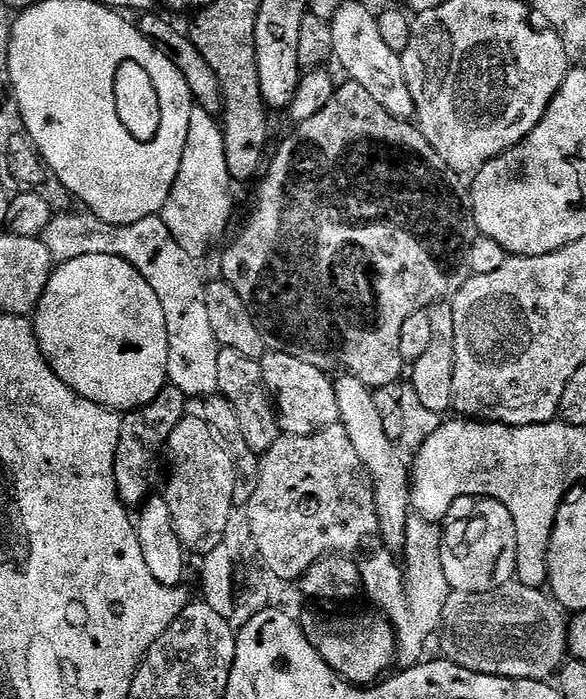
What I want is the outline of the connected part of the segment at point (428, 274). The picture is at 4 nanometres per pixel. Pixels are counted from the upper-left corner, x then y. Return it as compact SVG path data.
M353 80L344 82L344 85L341 83L318 114L301 121L296 127L298 128L285 138L281 148L277 150L276 157L256 192L256 205L240 232L240 252L228 252L221 258L219 275L225 282L232 284L234 290L238 290L238 296L246 302L265 345L271 351L290 354L298 358L298 362L310 362L310 366L329 374L343 370L373 390L392 388L401 379L399 376L406 372L400 353L402 322L406 322L410 314L427 310L433 304L455 296L456 291L472 275L468 255L470 246L474 246L478 229L469 185L461 173L446 166L440 156L427 149L427 144L420 140L420 129L415 123L399 120L394 118L394 114L382 110L382 105L361 84Z

